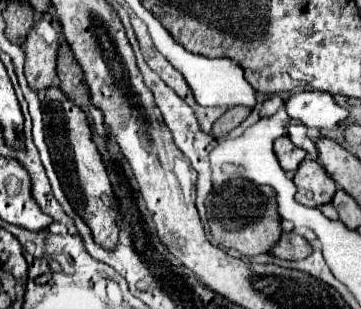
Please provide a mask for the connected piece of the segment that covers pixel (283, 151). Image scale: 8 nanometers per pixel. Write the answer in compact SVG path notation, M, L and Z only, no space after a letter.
M286 135L274 141L274 153L276 153L276 157L280 161L280 167L284 171L296 171L298 165L306 157L306 151L300 149L300 147L296 147Z

